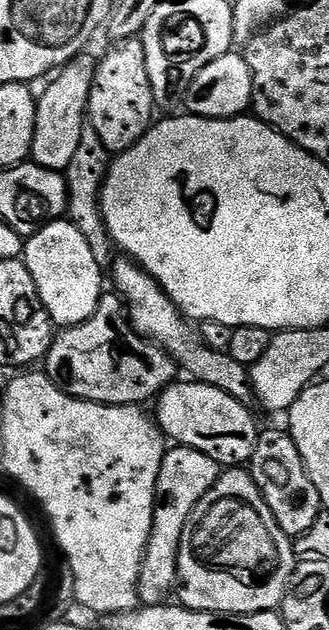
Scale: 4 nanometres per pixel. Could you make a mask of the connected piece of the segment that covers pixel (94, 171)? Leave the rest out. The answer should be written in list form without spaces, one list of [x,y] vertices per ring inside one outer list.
[[[89,126],[84,127],[81,134],[81,146],[77,146],[77,154],[73,154],[73,162],[69,162],[65,169],[67,177],[67,214],[66,219],[77,230],[81,230],[89,246],[92,247],[93,255],[97,258],[103,270],[110,269],[113,263],[113,245],[111,235],[103,221],[103,183],[111,169],[113,154],[105,150],[105,142],[97,138],[97,130]]]

